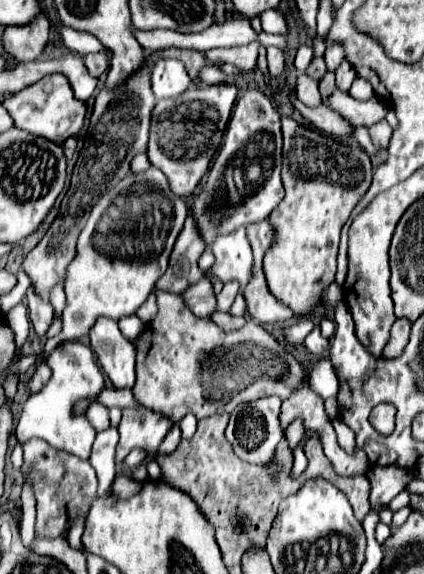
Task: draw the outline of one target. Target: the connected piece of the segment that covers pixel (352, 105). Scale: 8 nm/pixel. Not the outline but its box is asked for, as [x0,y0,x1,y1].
[319,72,389,126]

